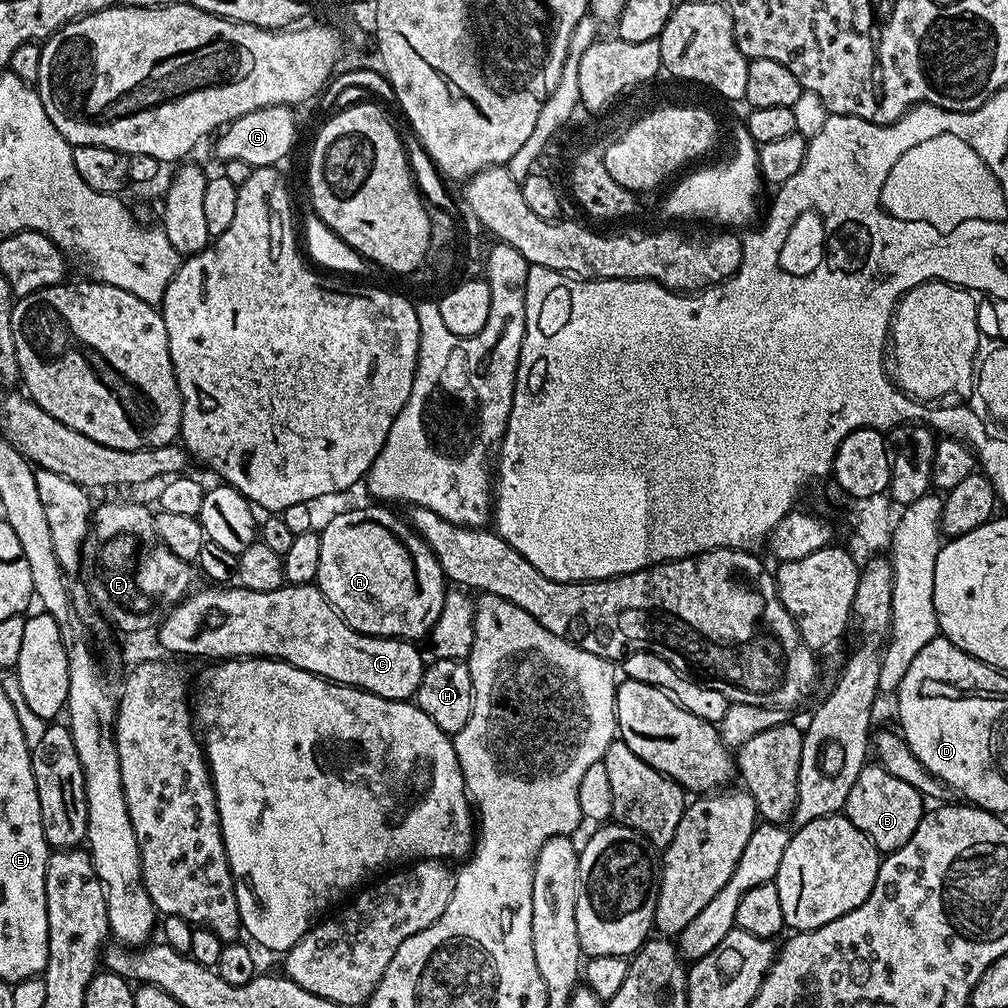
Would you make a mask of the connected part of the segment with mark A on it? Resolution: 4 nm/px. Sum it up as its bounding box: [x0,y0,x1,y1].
[315,506,446,642]

